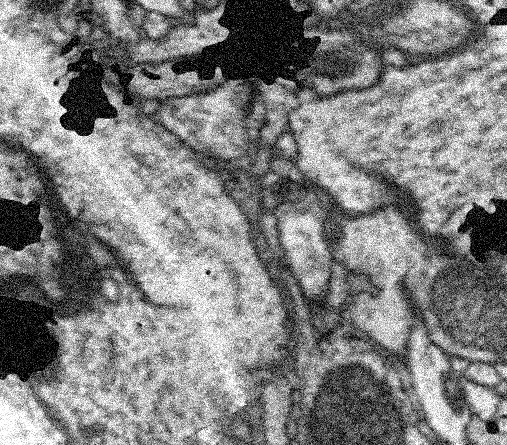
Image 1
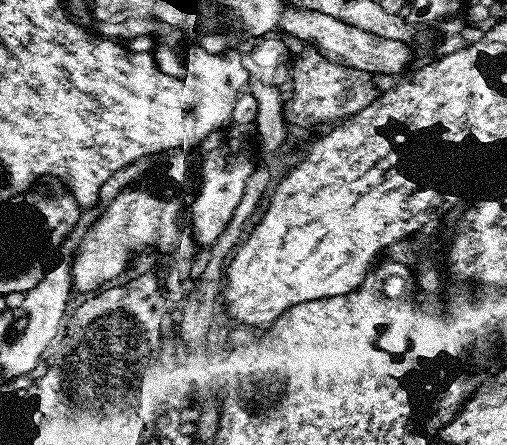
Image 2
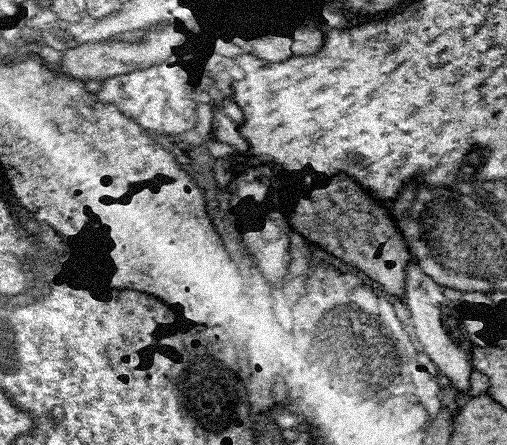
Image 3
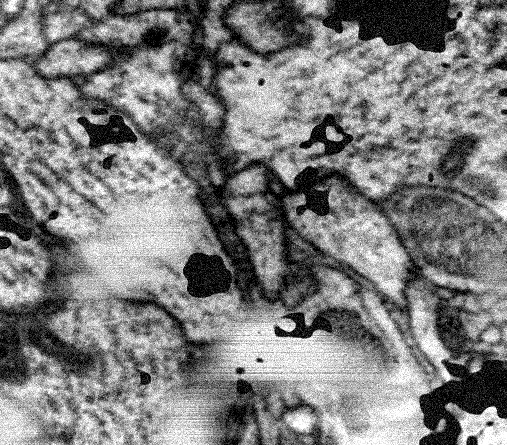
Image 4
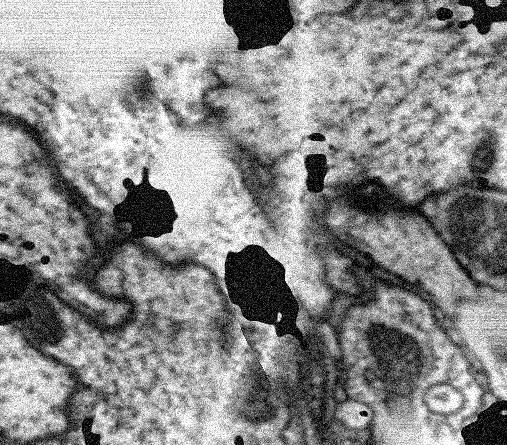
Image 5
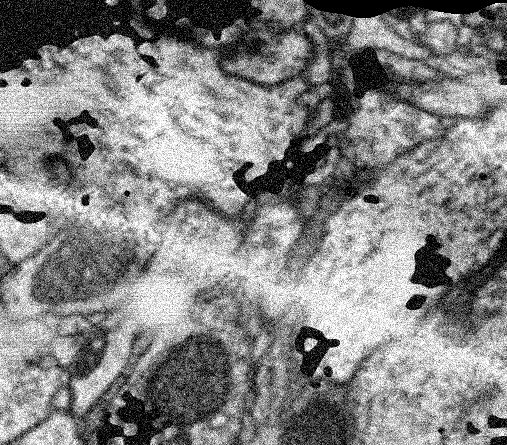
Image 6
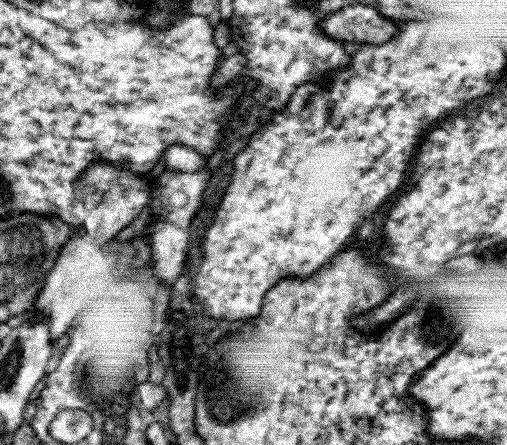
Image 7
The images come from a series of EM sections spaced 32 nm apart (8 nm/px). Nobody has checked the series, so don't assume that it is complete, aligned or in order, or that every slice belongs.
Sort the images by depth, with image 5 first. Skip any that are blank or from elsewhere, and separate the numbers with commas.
5, 7, 4, 6, 3, 1, 2

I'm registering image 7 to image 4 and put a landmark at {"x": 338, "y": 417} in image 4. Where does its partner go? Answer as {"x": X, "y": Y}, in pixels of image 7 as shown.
{"x": 129, "y": 436}

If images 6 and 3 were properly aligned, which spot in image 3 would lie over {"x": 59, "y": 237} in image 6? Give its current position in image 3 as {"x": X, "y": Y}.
{"x": 495, "y": 220}

